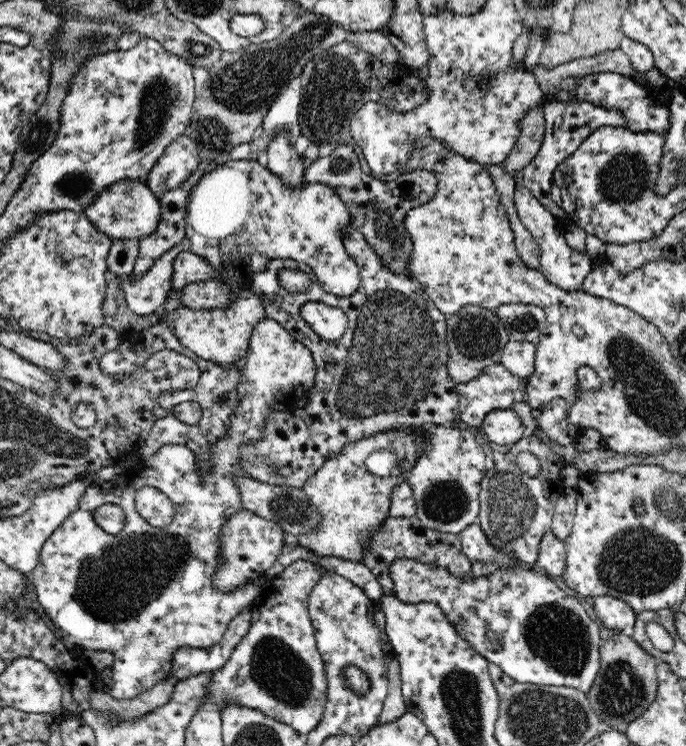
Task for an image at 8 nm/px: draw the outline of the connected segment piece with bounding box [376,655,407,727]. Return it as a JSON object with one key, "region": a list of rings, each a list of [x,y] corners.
{"region":[[[397,655],[387,664],[387,668],[388,694],[383,702],[382,713],[378,716],[376,727],[395,722],[407,713],[406,703],[401,691],[401,676]]]}

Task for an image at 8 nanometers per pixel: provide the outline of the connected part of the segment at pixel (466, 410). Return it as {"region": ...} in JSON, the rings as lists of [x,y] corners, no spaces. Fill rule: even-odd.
{"region":[[[501,363],[494,364],[476,379],[456,385],[458,417],[470,427],[480,428],[491,410],[511,408],[511,404],[520,397],[522,383]]]}

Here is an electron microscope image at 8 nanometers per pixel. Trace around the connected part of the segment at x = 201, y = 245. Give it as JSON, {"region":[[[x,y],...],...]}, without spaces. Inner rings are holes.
{"region":[[[257,160],[227,161],[214,170],[204,173],[192,187],[184,218],[185,236],[180,244],[160,256],[160,259],[140,280],[133,280],[127,276],[122,278],[120,283],[122,283],[124,299],[128,309],[134,314],[140,316],[157,314],[162,310],[168,294],[178,289],[183,298],[182,306],[187,308],[193,310],[228,308],[242,290],[252,292],[252,276],[263,273],[268,268],[271,258],[288,259],[307,265],[321,288],[326,293],[332,293],[337,297],[352,296],[360,286],[359,267],[345,249],[343,232],[341,232],[351,224],[350,211],[337,195],[335,188],[331,186],[319,182],[310,184],[305,181],[298,186],[288,186],[279,176],[260,165]],[[184,251],[192,252],[206,260],[206,263],[218,272],[217,277],[183,286],[171,284],[174,260]]]}

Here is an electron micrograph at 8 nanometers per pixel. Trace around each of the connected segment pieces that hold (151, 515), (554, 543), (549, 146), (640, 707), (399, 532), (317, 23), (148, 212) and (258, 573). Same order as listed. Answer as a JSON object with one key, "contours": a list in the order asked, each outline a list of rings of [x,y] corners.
{"contours":[[[[154,488],[138,489],[134,494],[136,511],[157,530],[168,526],[174,518],[173,502],[161,491]]],[[[551,530],[546,531],[541,538],[538,558],[531,567],[546,573],[550,578],[553,576],[561,578],[564,574],[565,556],[565,543],[558,540]]],[[[548,98],[544,103],[543,115],[545,116],[544,140],[540,145],[536,156],[530,161],[528,166],[522,168],[513,174],[516,187],[527,188],[540,204],[549,210],[554,216],[563,218],[566,209],[558,206],[550,197],[552,190],[551,181],[555,179],[556,168],[567,157],[570,156],[579,146],[601,126],[622,126],[626,128],[626,117],[616,111],[616,109],[604,109],[600,105],[594,105],[588,101],[578,101],[578,99],[569,101],[558,101],[558,99]]],[[[626,632],[607,633],[600,647],[601,667],[592,688],[587,692],[590,706],[600,720],[612,727],[622,722],[630,724],[642,716],[642,713],[650,707],[656,698],[658,688],[657,663],[658,660],[646,652],[630,635],[626,635]]],[[[390,515],[381,524],[381,527],[373,532],[369,540],[369,551],[363,556],[361,563],[372,571],[384,594],[395,596],[394,583],[388,571],[389,566],[397,558],[418,559],[424,563],[434,563],[438,567],[448,569],[454,576],[470,581],[474,577],[472,561],[463,553],[459,535],[426,528],[422,526],[416,515],[411,517],[393,517]]],[[[306,13],[302,14],[298,19],[295,20],[295,22],[292,22],[290,24],[290,27],[282,33],[278,38],[271,40],[266,44],[266,42],[262,42],[260,44],[253,44],[250,43],[246,49],[240,48],[239,50],[236,50],[236,52],[226,52],[223,51],[223,53],[220,55],[220,58],[208,69],[208,79],[204,83],[204,89],[202,92],[196,92],[196,94],[200,94],[198,98],[196,98],[196,102],[194,102],[194,113],[191,116],[191,121],[189,122],[189,125],[187,126],[187,129],[185,130],[185,135],[188,138],[191,138],[193,140],[193,143],[197,146],[197,151],[199,152],[199,158],[202,161],[210,161],[214,160],[215,158],[218,158],[222,152],[232,152],[232,148],[236,148],[238,144],[246,144],[246,142],[250,143],[252,142],[252,134],[256,132],[256,128],[260,128],[262,126],[262,120],[264,116],[266,116],[266,113],[268,112],[268,108],[276,102],[276,98],[284,92],[286,89],[286,84],[290,82],[290,78],[292,78],[292,68],[286,68],[286,66],[294,66],[294,68],[302,68],[308,60],[312,60],[313,56],[317,52],[327,51],[329,48],[332,48],[335,44],[340,44],[340,42],[344,42],[344,40],[348,40],[352,42],[352,44],[356,45],[357,47],[360,47],[361,49],[364,49],[364,51],[378,57],[378,59],[384,61],[388,64],[396,64],[396,62],[403,62],[401,60],[400,53],[396,50],[396,47],[388,40],[388,37],[386,33],[381,31],[363,31],[358,33],[350,33],[349,31],[346,31],[340,24],[337,24],[336,22],[333,22],[332,19],[328,18],[324,15],[319,15],[316,13]]],[[[128,178],[118,180],[108,188],[104,188],[84,210],[84,214],[92,224],[96,225],[99,232],[107,234],[112,240],[140,240],[156,231],[162,209],[160,209],[159,197],[154,195],[144,181]]],[[[246,509],[232,514],[220,533],[222,558],[218,570],[212,574],[212,585],[222,592],[233,591],[244,583],[255,584],[255,580],[264,578],[264,573],[272,568],[285,545],[281,526]]]]}

